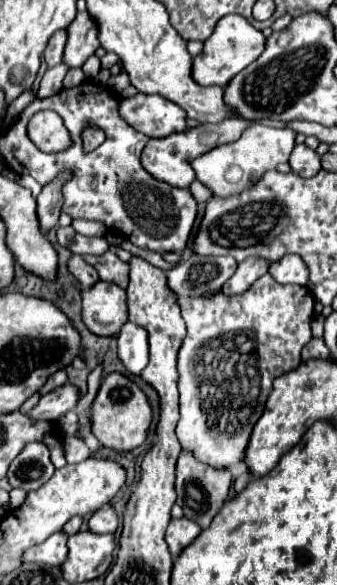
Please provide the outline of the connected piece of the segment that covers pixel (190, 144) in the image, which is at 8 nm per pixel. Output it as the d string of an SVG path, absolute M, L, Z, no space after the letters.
M225 119L223 123L217 123L217 125L211 125L211 123L197 125L197 127L181 131L181 133L171 133L163 139L149 139L149 143L145 145L145 149L141 153L141 165L145 165L145 171L149 171L159 181L165 181L173 187L189 187L189 183L195 179L195 171L191 169L189 161L207 153L209 149L213 149L217 145L237 141L241 131L251 123L253 121L245 121L245 119Z

